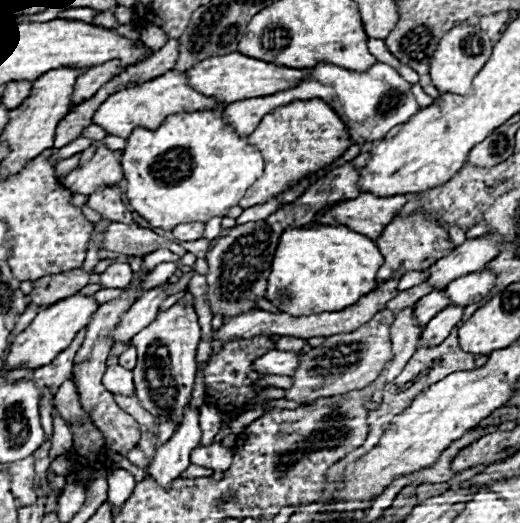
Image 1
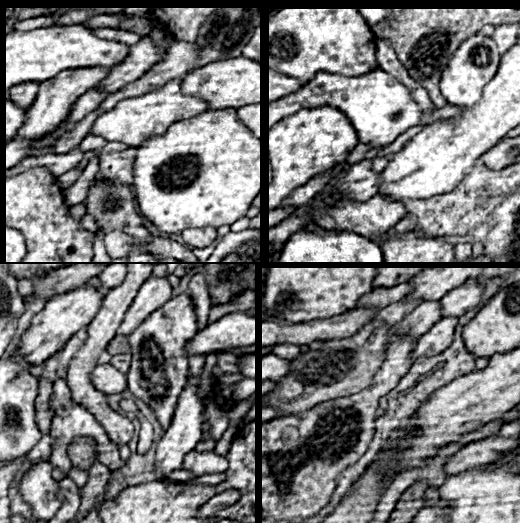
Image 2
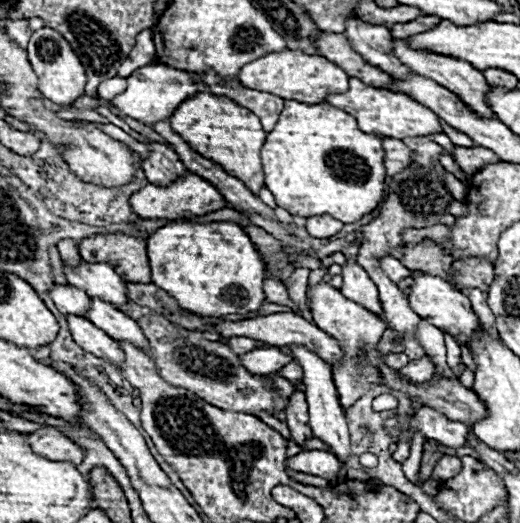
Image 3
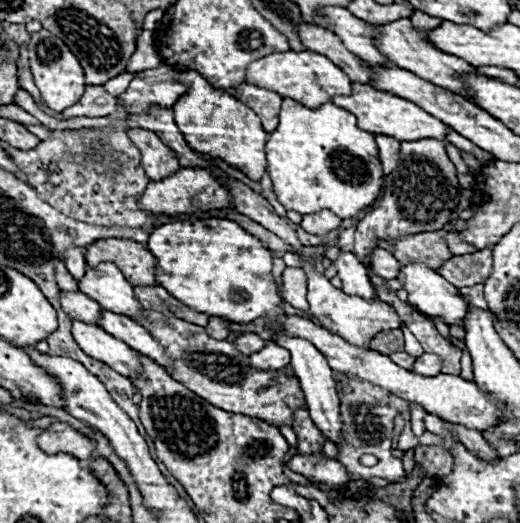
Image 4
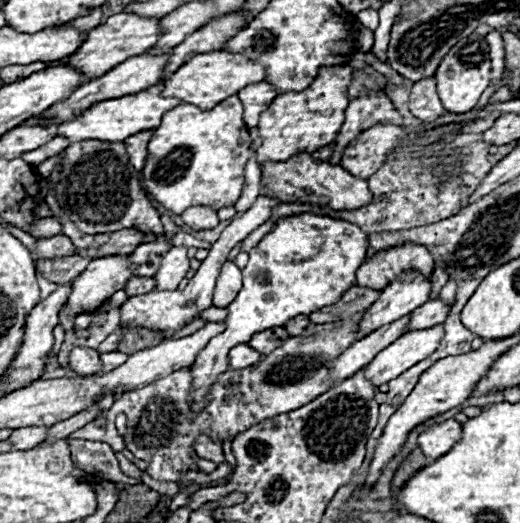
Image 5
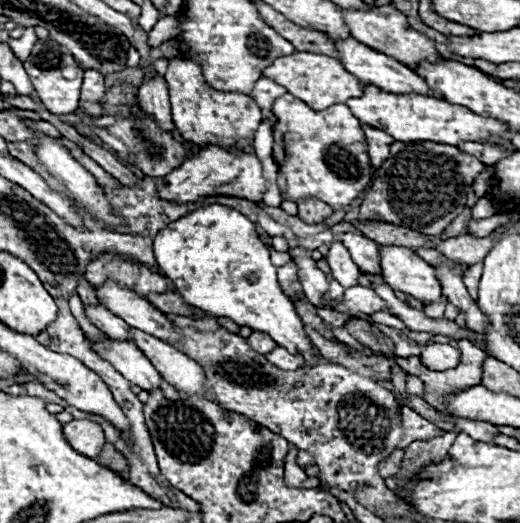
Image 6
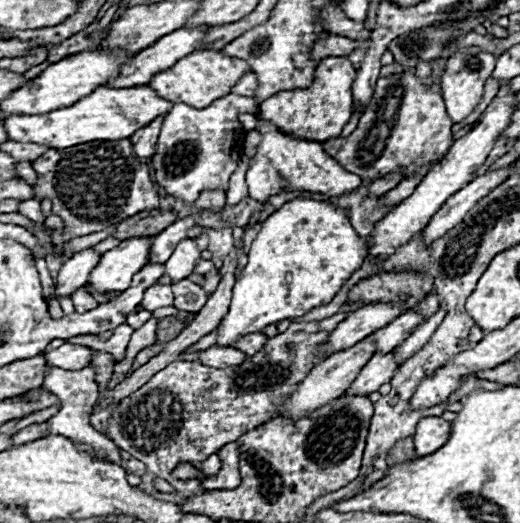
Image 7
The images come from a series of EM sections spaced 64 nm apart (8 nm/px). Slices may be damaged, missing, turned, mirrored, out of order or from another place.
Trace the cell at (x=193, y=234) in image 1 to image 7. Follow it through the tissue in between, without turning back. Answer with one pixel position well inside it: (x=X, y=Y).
(x=210, y=201)

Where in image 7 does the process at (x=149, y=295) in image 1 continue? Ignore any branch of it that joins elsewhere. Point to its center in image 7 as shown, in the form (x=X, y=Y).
(x=181, y=264)

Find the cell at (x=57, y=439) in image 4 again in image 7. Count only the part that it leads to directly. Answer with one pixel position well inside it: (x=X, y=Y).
(x=433, y=432)

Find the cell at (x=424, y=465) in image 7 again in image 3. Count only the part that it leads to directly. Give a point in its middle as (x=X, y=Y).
(x=10, y=506)

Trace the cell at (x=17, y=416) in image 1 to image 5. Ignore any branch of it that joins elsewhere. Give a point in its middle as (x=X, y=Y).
(x=29, y=366)

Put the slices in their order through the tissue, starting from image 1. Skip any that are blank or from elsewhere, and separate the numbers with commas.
1, 2, 3, 4, 5, 6, 7

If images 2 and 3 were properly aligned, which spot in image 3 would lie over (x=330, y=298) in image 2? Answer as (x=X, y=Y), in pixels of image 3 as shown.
(x=190, y=292)

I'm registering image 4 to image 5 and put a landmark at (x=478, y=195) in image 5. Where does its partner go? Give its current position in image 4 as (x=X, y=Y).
(x=41, y=195)

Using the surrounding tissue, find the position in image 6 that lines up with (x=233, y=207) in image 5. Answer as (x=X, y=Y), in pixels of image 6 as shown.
(x=286, y=207)

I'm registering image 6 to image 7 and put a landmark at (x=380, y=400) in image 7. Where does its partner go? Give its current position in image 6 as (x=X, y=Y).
(x=139, y=400)

